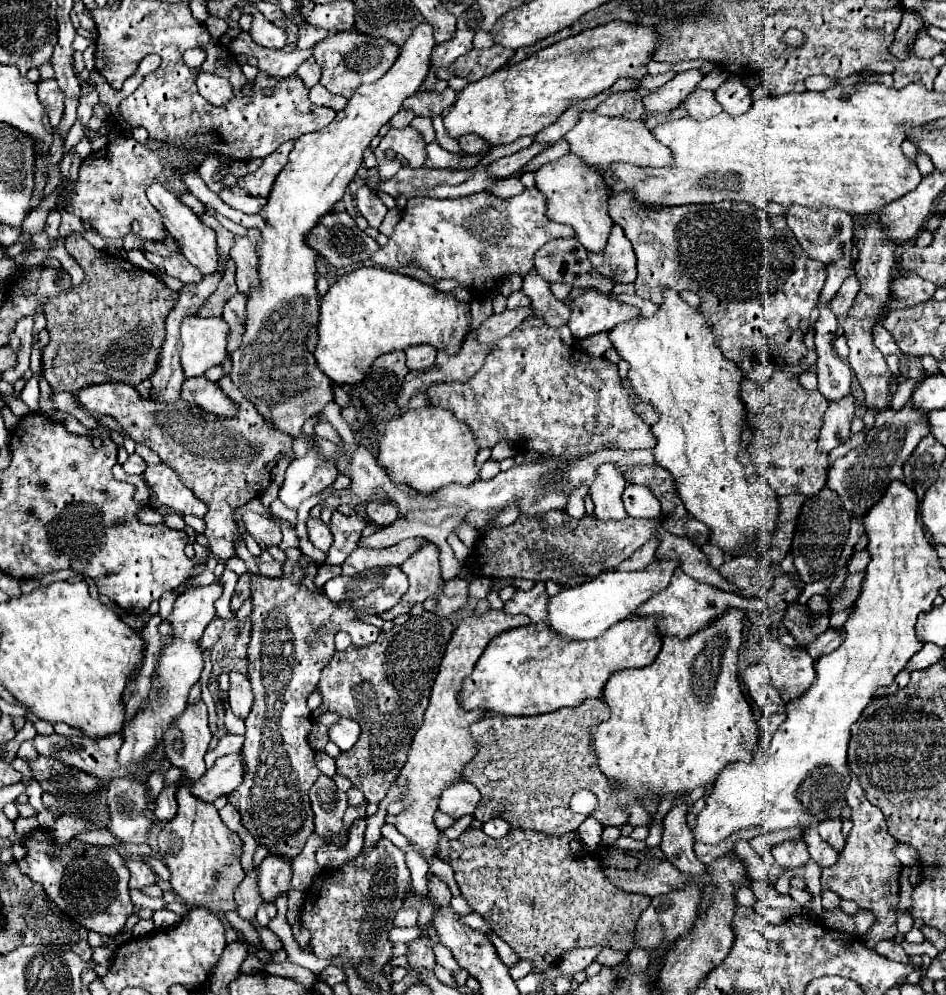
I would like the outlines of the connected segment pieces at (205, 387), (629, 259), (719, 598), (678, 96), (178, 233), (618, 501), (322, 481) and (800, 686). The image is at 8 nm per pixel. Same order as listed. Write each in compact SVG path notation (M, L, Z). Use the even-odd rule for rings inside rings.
M206 377L186 379L182 385L182 399L220 417L230 419L238 413L238 405L232 399L228 399L224 391L216 383L208 381Z
M620 225L612 227L604 251L588 253L588 259L598 273L616 283L634 283L636 279L636 257Z
M674 569L670 585L664 591L660 591L658 595L644 601L636 609L634 617L656 617L656 625L662 633L686 639L690 633L696 633L696 629L702 629L702 625L708 625L714 617L722 615L726 611L726 607L740 607L744 611L748 611L748 609L766 609L766 605L760 597L752 597L752 599L738 597L734 593L726 593L726 591L714 589L712 585L700 583L700 581L688 577L686 573L682 573L682 569Z
M692 69L692 71L676 75L674 79L670 79L666 85L658 87L656 91L650 91L644 97L646 113L644 113L642 121L646 121L656 111L666 113L666 111L672 111L672 109L680 107L680 103L698 87L698 83L702 81L702 77L704 75L698 69Z
M152 181L152 183L148 185L148 189L146 189L146 195L148 195L148 201L160 211L162 221L164 221L164 227L166 227L166 231L174 237L174 241L178 243L182 255L184 255L192 265L196 265L202 275L214 273L216 267L218 267L216 233L214 233L210 227L206 227L206 225L196 217L196 213L194 213L190 207L186 207L184 203L180 203L180 199L178 199L170 189L166 189L160 181Z
M602 465L602 469L598 469L598 481L594 483L594 489L590 489L590 495L596 505L594 515L600 521L620 521L628 517L622 505L624 487L626 479L614 465Z
M310 449L306 457L294 459L286 469L286 481L280 487L278 499L290 509L298 509L308 497L322 493L336 475L334 461L322 461L322 457Z
M780 639L772 641L766 647L766 655L770 675L774 681L774 687L782 693L786 701L802 695L806 689L810 689L816 671L814 661L802 647L786 647L780 643Z

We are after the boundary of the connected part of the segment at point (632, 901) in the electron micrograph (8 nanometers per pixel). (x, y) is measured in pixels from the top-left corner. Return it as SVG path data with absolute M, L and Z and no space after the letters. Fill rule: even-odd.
M466 829L458 839L452 841L452 855L450 855L450 865L454 869L454 877L456 877L456 883L460 887L460 893L462 897L468 901L468 905L472 907L472 911L476 911L490 927L492 931L502 937L514 951L520 959L528 959L532 961L534 965L534 973L542 975L546 971L550 971L558 961L560 957L566 953L566 951L572 951L572 949L580 949L580 947L592 947L596 943L602 943L602 945L608 945L608 947L614 947L618 951L626 951L630 949L630 933L634 931L634 923L638 921L640 913L650 905L650 897L646 895L640 895L640 893L626 893L622 889L618 889L618 885L614 885L606 875L604 875L604 865L602 861L590 853L586 849L586 843L580 839L578 831L570 831L570 833L564 833L564 835L546 835L546 833L538 833L538 831L530 831L530 829L512 829L506 837L502 839L492 839L488 837L482 829Z

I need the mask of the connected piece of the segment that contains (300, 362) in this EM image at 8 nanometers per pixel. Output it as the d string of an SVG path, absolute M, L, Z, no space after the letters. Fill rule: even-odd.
M428 21L420 23L412 31L408 41L400 47L398 59L394 61L394 65L388 69L388 73L380 81L376 81L372 85L360 85L358 91L348 101L348 105L342 111L336 113L336 117L330 125L326 125L320 131L302 135L294 143L294 149L288 157L288 163L278 173L274 187L268 195L268 205L260 213L246 215L246 213L236 211L230 205L226 205L216 193L212 193L206 187L206 183L202 181L198 171L179 173L186 183L186 187L202 203L214 207L216 213L220 213L220 215L224 215L224 217L228 217L234 223L240 223L244 227L256 227L256 229L262 231L262 239L258 243L258 279L260 279L260 285L254 287L248 293L242 345L230 355L232 363L234 363L230 379L242 391L242 395L248 401L254 403L254 407L258 409L258 413L262 417L266 417L266 421L270 421L278 431L288 433L294 439L304 437L302 425L310 417L318 415L330 401L334 401L332 381L326 375L322 375L322 371L318 369L318 365L314 361L314 349L316 349L316 341L318 341L318 299L320 299L318 291L316 291L316 267L314 267L318 253L306 243L306 235L318 225L318 219L324 213L328 213L336 201L342 199L344 189L356 177L356 173L362 165L362 155L364 155L366 147L378 135L382 125L386 125L400 111L404 99L408 99L408 97L412 97L414 93L420 91L420 87L426 81L426 75L430 71L430 55L432 55L434 45L436 45L434 27Z

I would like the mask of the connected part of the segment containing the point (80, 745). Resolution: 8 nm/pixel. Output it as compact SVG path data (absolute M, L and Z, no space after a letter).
M58 733L52 735L36 735L34 737L34 747L40 755L44 757L52 757L58 759L64 765L82 769L84 773L90 773L94 777L106 777L106 779L114 779L118 777L118 773L122 773L122 767L116 765L116 755L118 749L122 745L122 737L118 733L102 737L102 739L90 739L90 737L64 737Z

